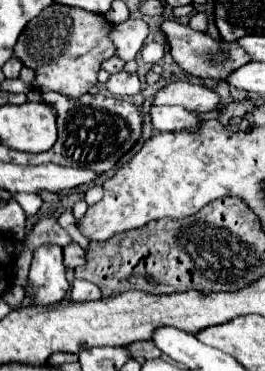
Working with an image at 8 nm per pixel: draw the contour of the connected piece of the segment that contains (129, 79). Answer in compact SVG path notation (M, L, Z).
M126 70L110 74L106 82L106 90L114 96L128 96L128 94L138 94L140 92L140 80L138 74L130 74Z

